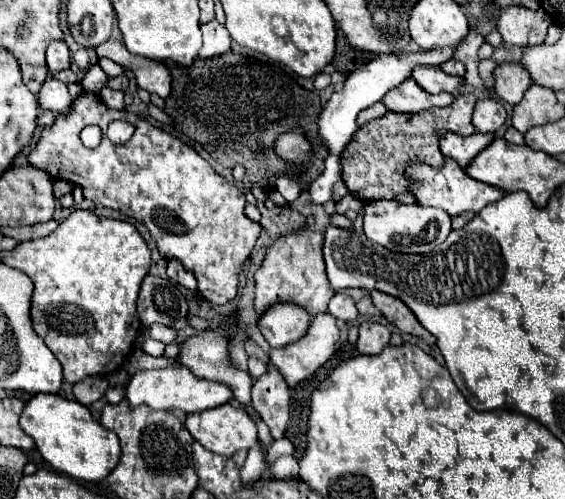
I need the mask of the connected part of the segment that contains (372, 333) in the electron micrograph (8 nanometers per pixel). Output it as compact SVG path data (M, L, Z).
M364 321L360 325L360 337L356 349L364 355L378 355L388 345L388 339L390 339L388 327L384 327L382 323Z

